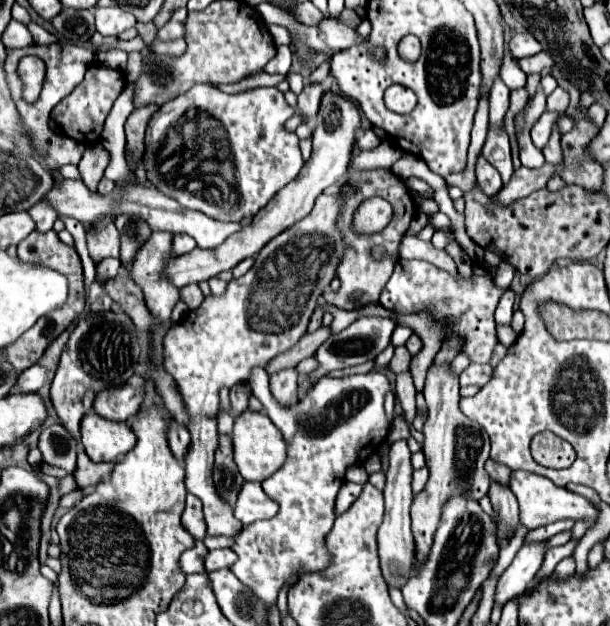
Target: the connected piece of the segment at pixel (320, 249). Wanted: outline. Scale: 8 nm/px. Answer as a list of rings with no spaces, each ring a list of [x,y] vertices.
[[[351,184],[341,186],[339,196],[321,194],[307,218],[263,246],[251,270],[227,284],[225,296],[207,296],[197,310],[187,314],[185,322],[169,328],[163,340],[163,366],[173,376],[189,414],[187,428],[191,432],[191,446],[183,460],[187,470],[185,486],[203,502],[209,536],[235,536],[243,528],[243,524],[233,518],[233,508],[217,496],[213,486],[213,454],[219,448],[217,392],[221,386],[231,388],[237,382],[247,382],[253,366],[265,366],[307,332],[319,296],[337,276],[337,266],[345,252],[339,216],[345,200],[353,194],[355,186]]]

